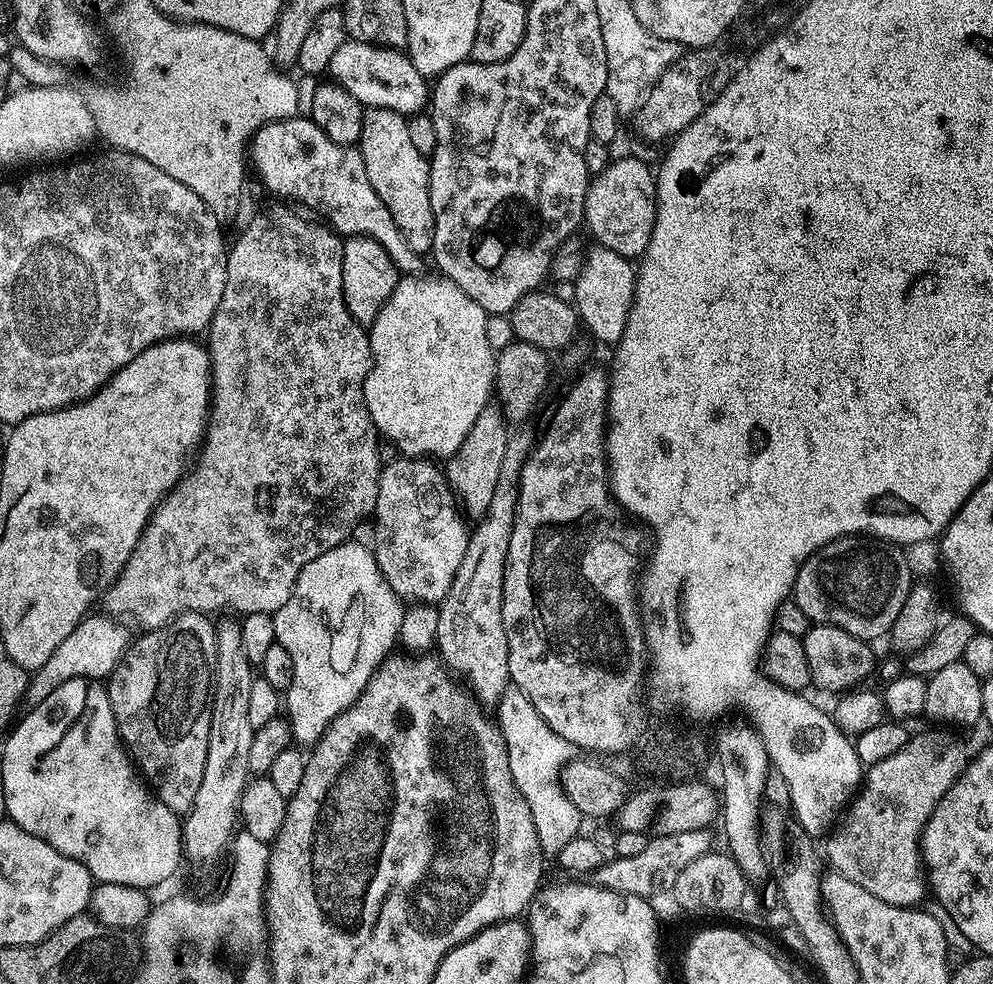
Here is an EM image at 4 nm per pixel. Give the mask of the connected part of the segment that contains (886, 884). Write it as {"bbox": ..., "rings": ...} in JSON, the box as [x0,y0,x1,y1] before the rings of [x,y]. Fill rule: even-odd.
{"bbox":[827,731,968,908],"rings":[[[940,731],[944,732],[913,735],[898,754],[871,765],[863,773],[862,783],[842,819],[827,837],[829,865],[835,871],[850,878],[850,882],[858,882],[862,890],[870,890],[874,898],[899,908],[923,905],[924,895],[929,895],[922,851],[924,831],[938,802],[968,769],[967,746],[951,736],[951,731]]]}

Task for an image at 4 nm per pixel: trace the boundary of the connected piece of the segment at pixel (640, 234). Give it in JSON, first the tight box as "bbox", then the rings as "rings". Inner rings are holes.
{"bbox":[584,156,656,258],"rings":[[[624,156],[621,160],[613,159],[608,168],[595,173],[588,185],[588,194],[584,203],[584,224],[596,235],[595,243],[602,248],[609,248],[629,258],[643,257],[650,246],[650,238],[656,225],[656,176],[640,160]]]}

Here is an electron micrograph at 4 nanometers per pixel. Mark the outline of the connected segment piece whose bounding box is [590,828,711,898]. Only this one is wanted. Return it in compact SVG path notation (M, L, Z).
M703 829L682 830L682 834L666 834L665 836L653 836L648 841L646 850L634 854L634 858L615 858L605 859L594 872L591 873L591 883L606 890L614 890L622 894L634 894L645 898L660 896L667 893L678 882L678 874L694 862L694 858L702 858L710 851L709 833Z

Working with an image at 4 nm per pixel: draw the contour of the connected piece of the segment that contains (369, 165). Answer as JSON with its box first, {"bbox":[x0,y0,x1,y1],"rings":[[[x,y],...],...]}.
{"bbox":[358,107,434,254],"rings":[[[365,107],[358,147],[366,162],[366,178],[370,178],[374,194],[378,194],[386,210],[390,210],[390,218],[394,218],[398,234],[406,238],[406,246],[421,254],[431,253],[434,242],[434,206],[430,206],[430,160],[418,154],[414,147],[405,113],[389,108]]]}

